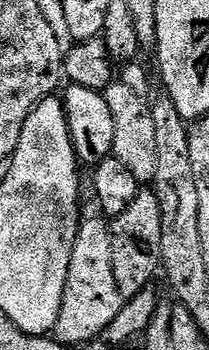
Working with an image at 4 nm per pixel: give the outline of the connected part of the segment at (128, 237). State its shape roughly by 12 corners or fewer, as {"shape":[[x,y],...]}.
{"shape":[[144,188],[114,218],[114,280],[127,299],[161,269],[160,201]]}

